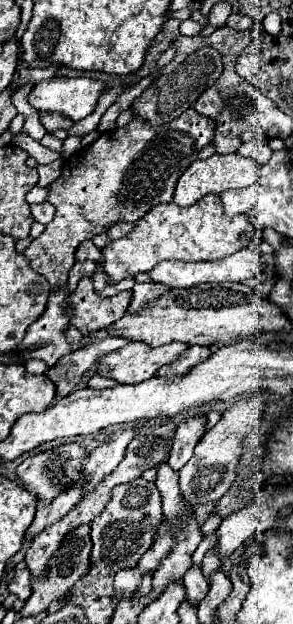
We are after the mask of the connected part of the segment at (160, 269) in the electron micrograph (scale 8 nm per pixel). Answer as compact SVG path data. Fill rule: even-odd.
M243 248L237 254L231 254L229 258L221 258L215 262L177 262L177 260L165 260L161 264L157 264L149 276L153 278L153 282L159 284L167 284L169 288L191 288L197 284L215 284L215 282L245 282L253 276L263 274L267 268L267 264L263 262L263 258L253 250L253 248Z

